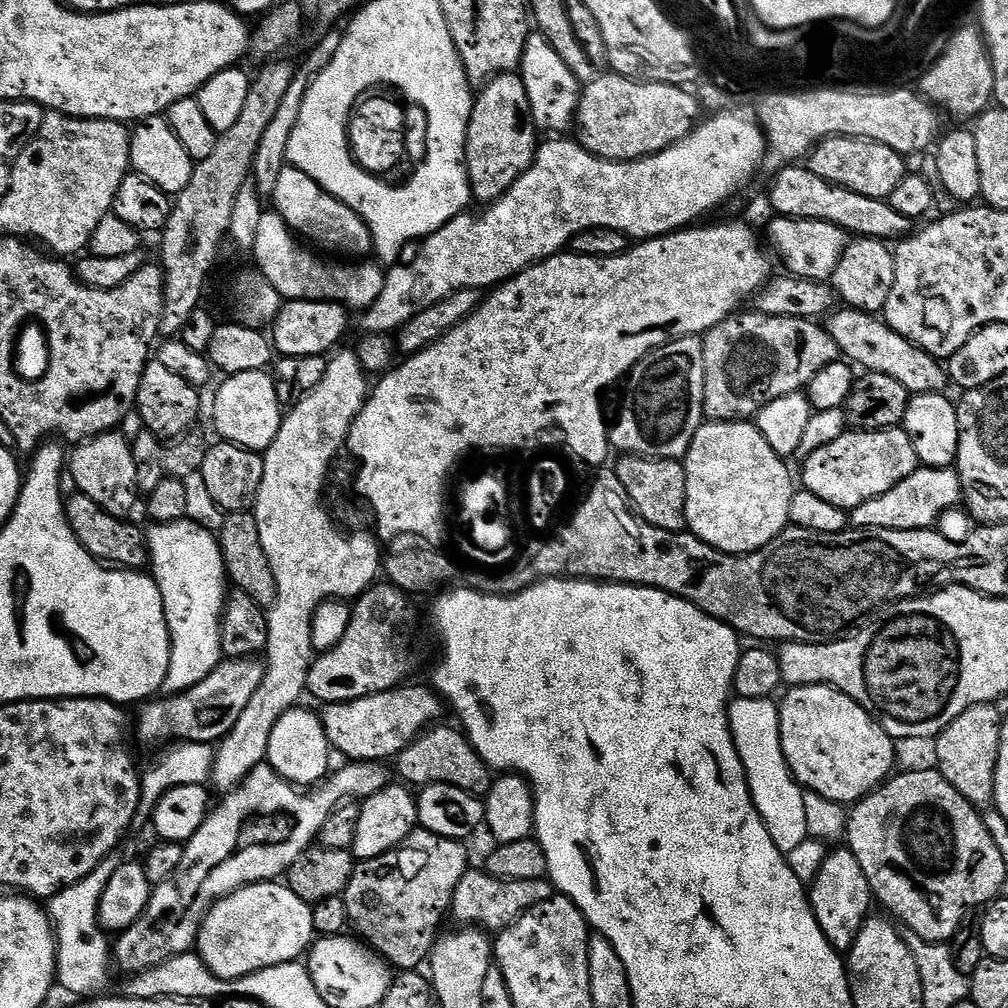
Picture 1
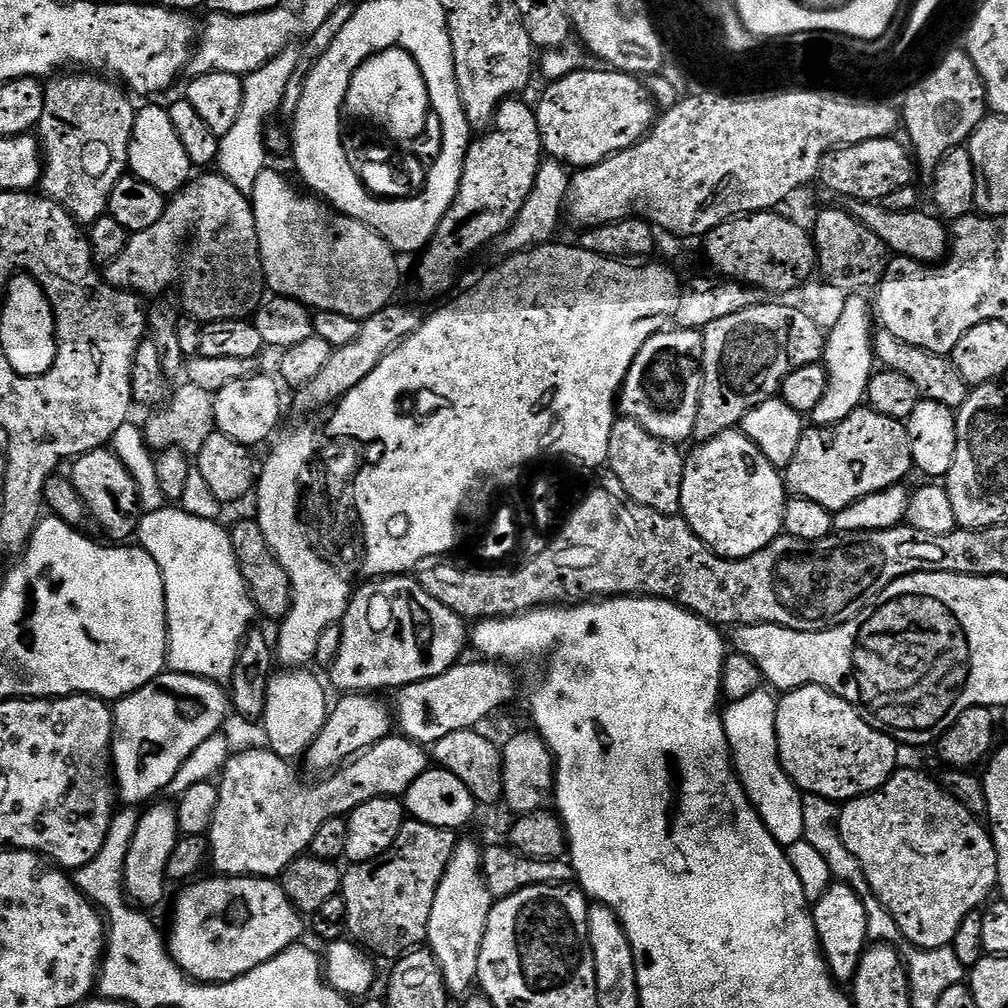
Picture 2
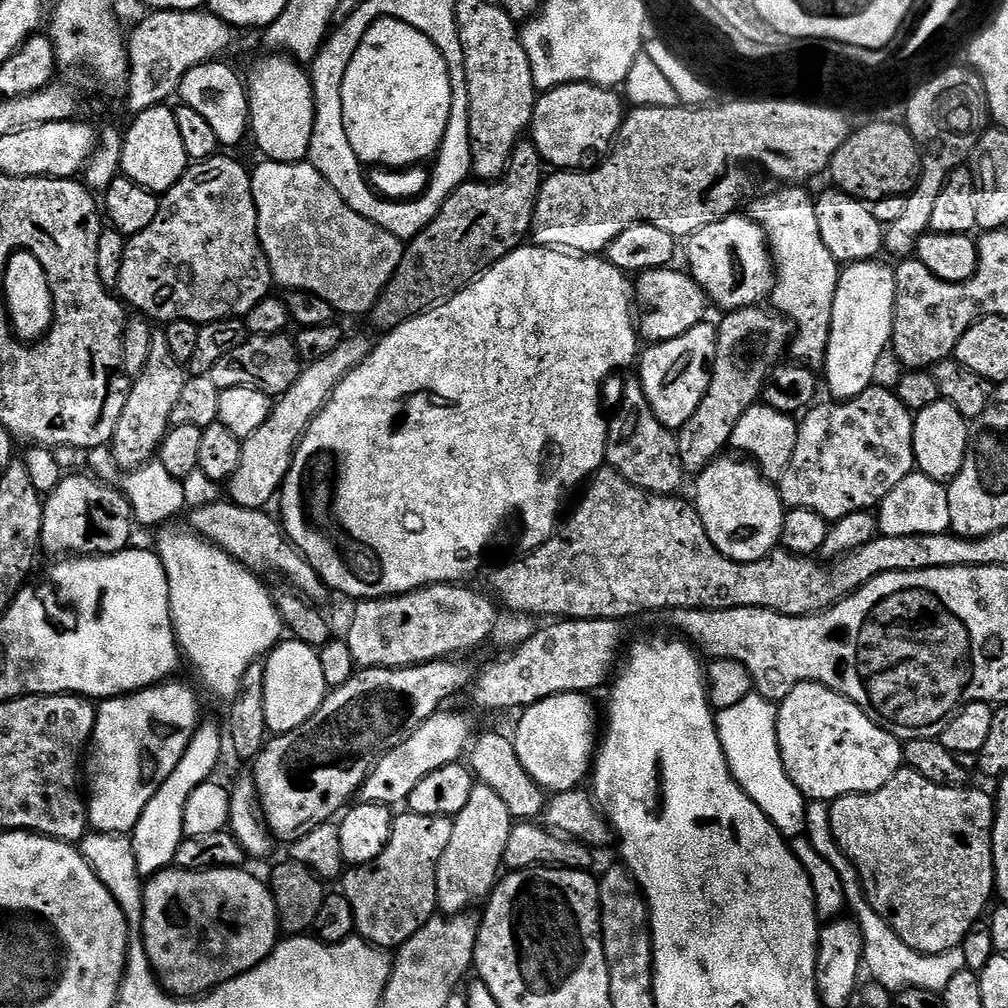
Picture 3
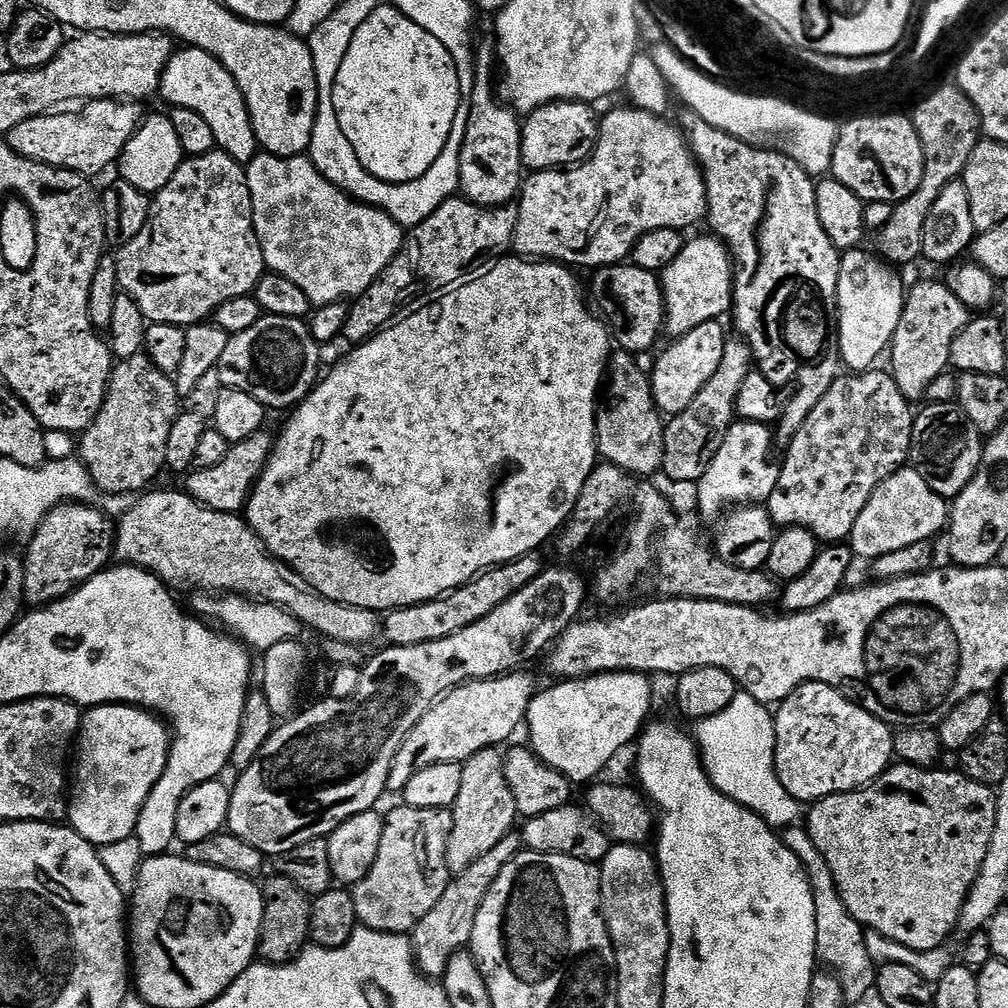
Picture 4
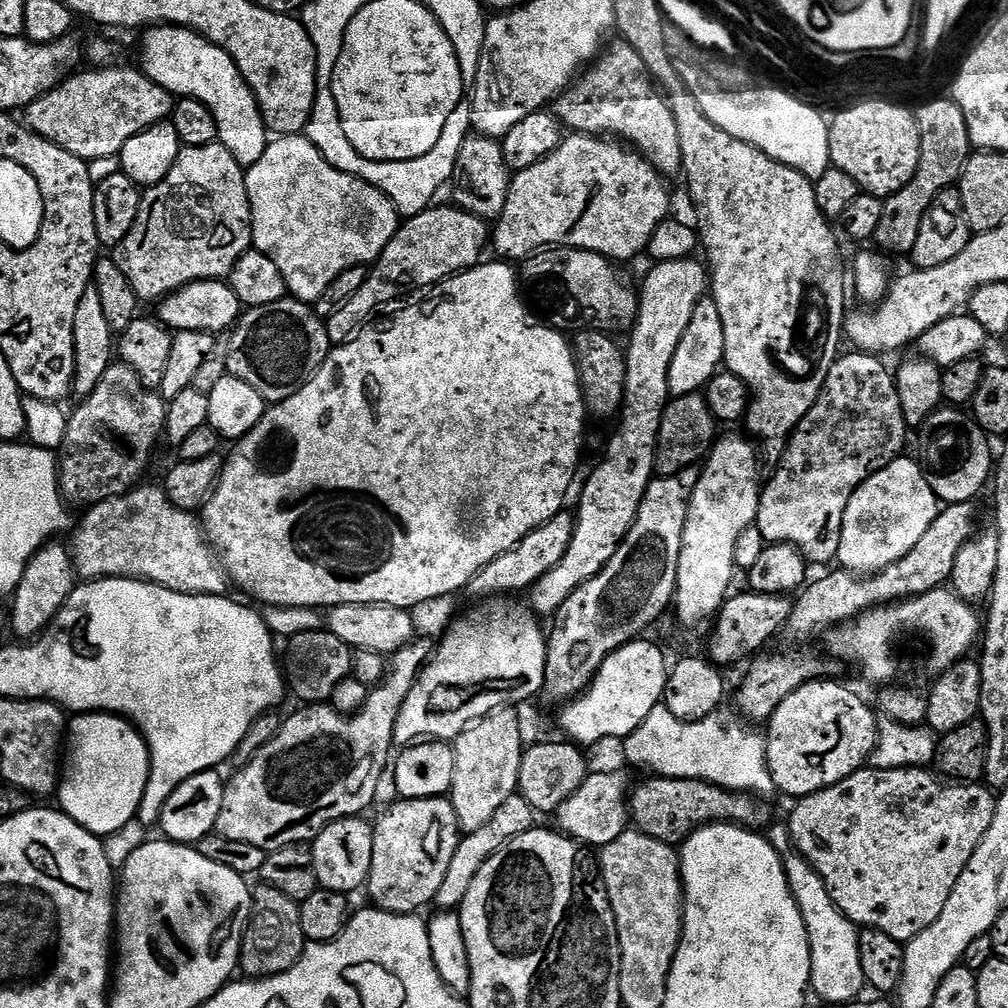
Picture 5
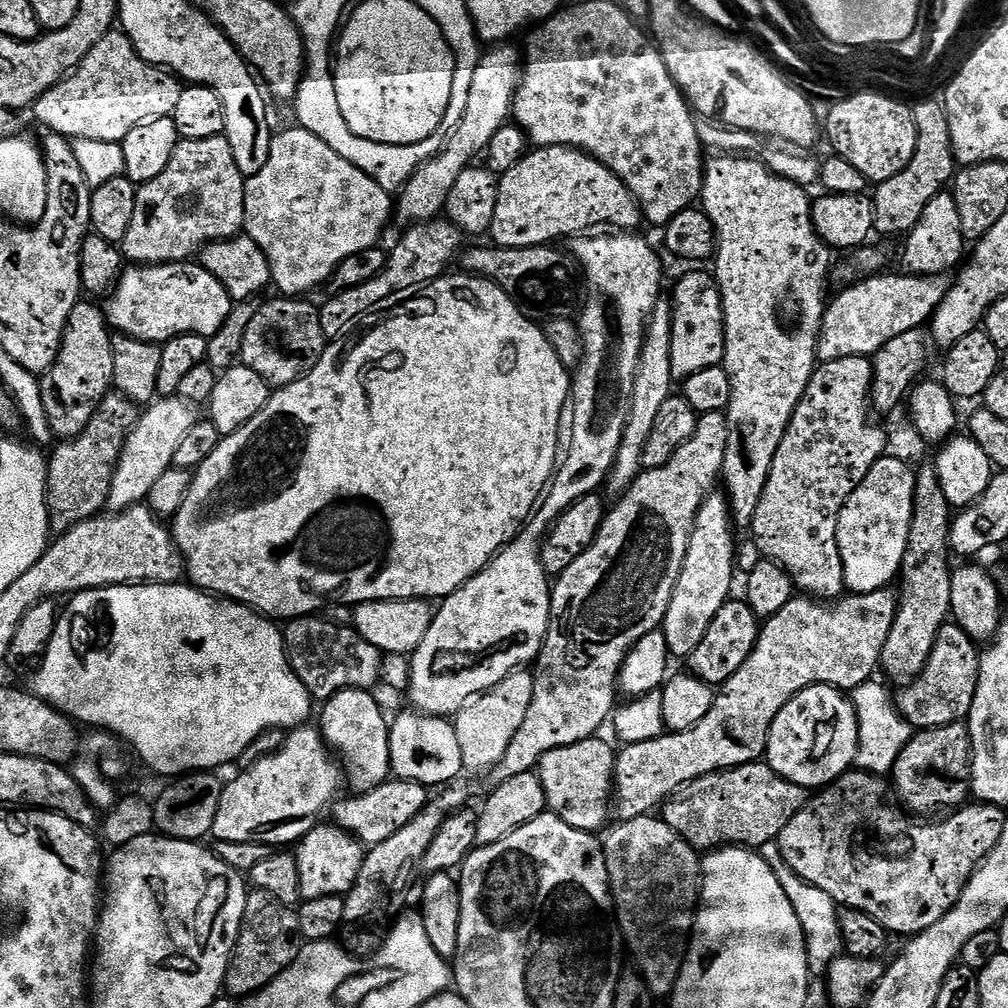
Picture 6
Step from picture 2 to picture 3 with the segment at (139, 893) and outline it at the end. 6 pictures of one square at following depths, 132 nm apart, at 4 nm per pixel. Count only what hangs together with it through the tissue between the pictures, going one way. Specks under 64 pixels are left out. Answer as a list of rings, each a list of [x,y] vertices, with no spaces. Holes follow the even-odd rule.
[[[201,723],[192,733],[190,746],[186,746],[186,754],[174,766],[174,774],[162,782],[162,786],[150,798],[146,810],[142,810],[142,818],[136,829],[130,834],[134,858],[138,862],[141,877],[151,878],[164,871],[175,861],[178,846],[184,840],[184,811],[190,794],[199,784],[207,784],[213,779],[212,771],[220,760],[220,740],[222,744],[222,728],[216,724]]]

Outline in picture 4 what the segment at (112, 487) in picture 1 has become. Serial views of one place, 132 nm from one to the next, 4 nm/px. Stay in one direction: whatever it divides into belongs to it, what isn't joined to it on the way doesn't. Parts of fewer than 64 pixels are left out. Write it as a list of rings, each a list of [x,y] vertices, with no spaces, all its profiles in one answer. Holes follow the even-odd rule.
[[[59,504],[31,533],[28,553],[23,553],[24,599],[29,605],[43,606],[76,591],[89,578],[109,567],[114,556],[116,524],[113,517],[94,504]]]

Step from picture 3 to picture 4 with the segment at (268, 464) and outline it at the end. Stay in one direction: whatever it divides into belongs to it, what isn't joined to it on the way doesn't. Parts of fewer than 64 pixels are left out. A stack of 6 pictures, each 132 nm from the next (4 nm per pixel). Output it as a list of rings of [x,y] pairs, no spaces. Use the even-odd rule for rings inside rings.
[[[261,430],[250,434],[248,440],[231,445],[226,456],[216,466],[193,467],[186,476],[188,495],[193,496],[202,506],[206,506],[210,510],[243,513],[248,496],[252,493],[252,485],[260,476],[264,463],[272,452],[273,443],[273,433],[270,434],[268,430]]]

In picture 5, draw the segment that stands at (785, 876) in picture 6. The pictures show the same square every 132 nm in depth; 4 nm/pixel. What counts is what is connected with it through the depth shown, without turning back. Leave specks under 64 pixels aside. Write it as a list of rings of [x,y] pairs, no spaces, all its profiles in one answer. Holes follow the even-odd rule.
[[[773,823],[766,832],[768,841],[782,858],[782,866],[786,870],[786,878],[790,890],[794,894],[794,902],[802,914],[802,922],[806,926],[806,934],[810,942],[810,958],[812,959],[813,993],[817,992],[828,1004],[855,1005],[865,991],[862,970],[862,954],[860,953],[860,932],[840,907],[830,898],[830,890],[826,890],[826,882],[810,866],[810,862],[796,848],[792,841],[792,829],[787,823]]]

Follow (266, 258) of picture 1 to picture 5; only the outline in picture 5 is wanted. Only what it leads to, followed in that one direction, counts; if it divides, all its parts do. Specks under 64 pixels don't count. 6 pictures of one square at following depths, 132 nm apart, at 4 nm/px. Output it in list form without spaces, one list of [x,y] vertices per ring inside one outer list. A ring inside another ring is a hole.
[[[304,134],[276,136],[262,158],[245,171],[244,177],[252,211],[252,248],[266,254],[266,258],[282,270],[288,292],[304,304],[315,305],[338,274],[375,264],[402,223],[389,196],[370,182],[330,166],[330,162],[322,158],[318,146]]]

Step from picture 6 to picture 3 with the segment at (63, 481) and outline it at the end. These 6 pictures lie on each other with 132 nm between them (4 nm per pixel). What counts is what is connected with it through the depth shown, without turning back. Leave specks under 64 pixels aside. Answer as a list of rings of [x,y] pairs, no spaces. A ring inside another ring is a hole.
[[[162,330],[153,331],[146,370],[131,381],[126,406],[122,406],[122,418],[118,418],[118,426],[112,435],[110,447],[120,468],[141,468],[159,453],[164,435],[172,424],[172,411],[182,394],[186,379],[184,372],[166,343],[166,334]]]

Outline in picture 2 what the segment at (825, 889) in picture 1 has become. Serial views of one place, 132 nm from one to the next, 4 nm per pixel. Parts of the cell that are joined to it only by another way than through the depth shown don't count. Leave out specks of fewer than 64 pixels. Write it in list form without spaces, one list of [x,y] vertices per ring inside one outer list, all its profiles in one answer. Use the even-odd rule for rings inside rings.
[[[833,882],[826,894],[822,894],[822,898],[815,901],[812,921],[820,939],[820,949],[824,952],[824,961],[828,964],[832,977],[841,985],[851,985],[870,944],[867,934],[867,912],[862,898],[849,884]]]

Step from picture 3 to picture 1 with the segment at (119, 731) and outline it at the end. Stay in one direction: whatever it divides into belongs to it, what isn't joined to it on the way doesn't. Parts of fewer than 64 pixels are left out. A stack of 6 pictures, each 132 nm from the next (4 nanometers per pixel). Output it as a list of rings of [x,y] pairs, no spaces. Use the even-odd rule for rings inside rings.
[[[225,659],[208,677],[184,692],[161,698],[162,700],[156,700],[153,704],[145,703],[139,709],[140,736],[148,744],[156,744],[159,740],[168,740],[164,742],[193,740],[215,745],[227,736],[234,722],[238,722],[242,710],[246,710],[250,698],[254,698],[254,690],[258,690],[263,677],[264,664],[259,659]]]

